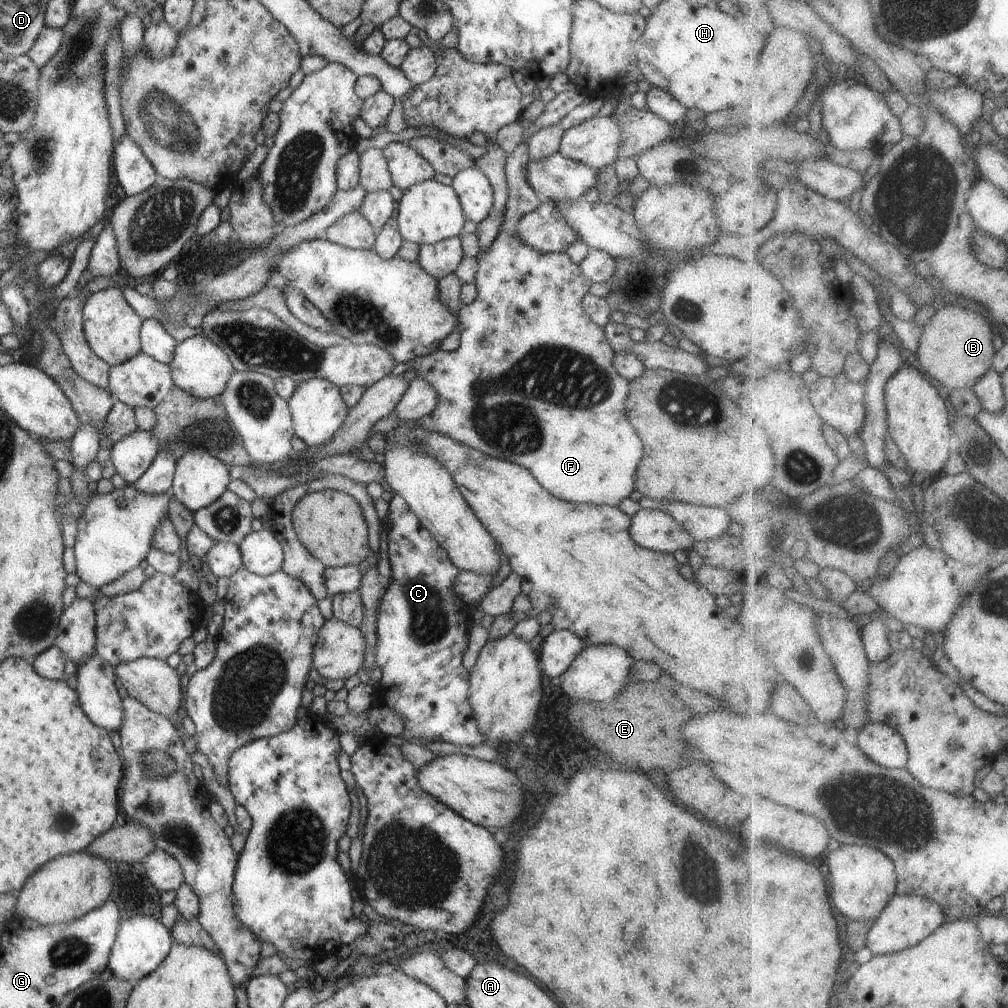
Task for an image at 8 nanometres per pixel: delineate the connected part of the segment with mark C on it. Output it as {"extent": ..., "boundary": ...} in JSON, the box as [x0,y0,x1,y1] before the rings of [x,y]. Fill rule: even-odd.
{"extent":[373,494,485,746],"boundary":[[[394,494],[388,506],[388,555],[392,581],[378,608],[376,667],[380,668],[382,678],[375,689],[373,705],[396,710],[410,736],[429,742],[450,742],[456,746],[478,746],[484,742],[485,736],[482,736],[468,702],[469,670],[463,665],[474,607],[466,606],[455,596],[453,588],[460,571],[432,534],[423,528],[404,498]]]}

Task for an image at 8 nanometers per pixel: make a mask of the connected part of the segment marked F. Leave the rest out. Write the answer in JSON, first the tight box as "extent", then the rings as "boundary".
{"extent":[410,88,644,507],"boundary":[[[572,88],[567,92],[558,94],[552,102],[545,104],[544,113],[535,122],[532,122],[533,124],[528,130],[525,130],[524,141],[507,156],[505,170],[508,182],[508,202],[503,216],[504,222],[500,227],[498,237],[489,250],[487,252],[481,251],[479,256],[476,257],[479,268],[473,284],[476,286],[477,296],[470,305],[463,305],[457,314],[459,326],[456,331],[460,333],[460,346],[454,352],[438,350],[429,356],[419,357],[410,366],[410,368],[418,372],[419,379],[426,380],[426,382],[433,386],[439,399],[434,412],[430,413],[429,416],[424,416],[424,419],[414,422],[413,425],[415,427],[420,425],[423,428],[437,431],[487,456],[526,467],[532,472],[532,476],[538,480],[540,486],[546,488],[552,496],[566,500],[566,502],[618,507],[620,502],[624,498],[629,497],[635,488],[635,472],[638,464],[640,464],[640,460],[642,460],[642,456],[644,456],[644,447],[642,440],[636,434],[636,430],[630,424],[630,420],[626,418],[625,400],[629,393],[629,382],[626,378],[620,376],[616,368],[614,368],[614,352],[612,346],[606,340],[606,334],[604,334],[605,328],[594,324],[586,316],[581,306],[581,301],[588,293],[592,282],[588,281],[581,274],[579,266],[574,264],[565,253],[537,252],[535,249],[529,248],[524,242],[521,242],[514,234],[515,225],[520,221],[520,218],[538,209],[543,200],[527,182],[526,168],[529,164],[529,155],[525,142],[538,130],[558,124],[568,112],[571,112],[586,100],[586,97]]]}

